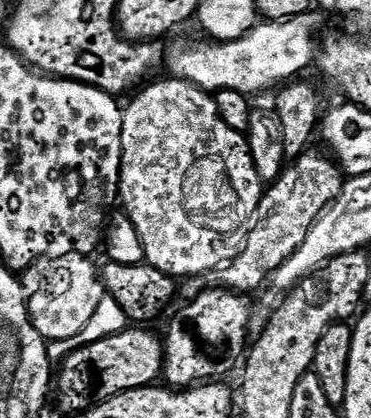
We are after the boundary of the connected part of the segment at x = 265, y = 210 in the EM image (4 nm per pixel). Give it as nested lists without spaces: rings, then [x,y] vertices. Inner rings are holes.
[[[315,150],[304,152],[294,162],[288,163],[278,179],[264,191],[257,219],[250,225],[242,251],[236,260],[217,273],[222,287],[240,294],[251,294],[254,288],[266,285],[272,272],[305,242],[321,212],[341,194],[345,181],[345,173],[339,164],[330,155],[324,155],[318,156]]]

